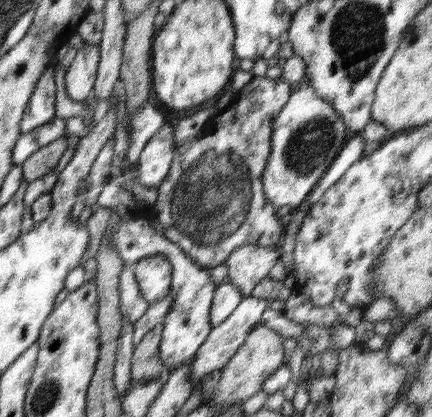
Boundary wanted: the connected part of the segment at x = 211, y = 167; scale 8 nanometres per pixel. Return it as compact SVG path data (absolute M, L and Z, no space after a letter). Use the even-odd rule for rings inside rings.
M254 76L237 91L236 97L225 110L212 117L208 125L202 128L201 134L204 136L197 139L182 156L180 153L174 155L168 175L157 187L158 197L154 208L158 213L158 221L163 224L162 232L166 239L176 243L198 266L206 269L224 264L232 251L245 244L266 249L282 244L285 225L277 218L277 208L269 203L264 193L262 176L270 157L273 121L293 90L291 83L282 77L270 79Z

